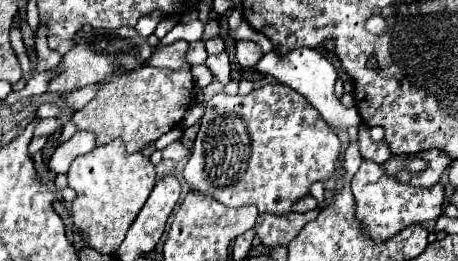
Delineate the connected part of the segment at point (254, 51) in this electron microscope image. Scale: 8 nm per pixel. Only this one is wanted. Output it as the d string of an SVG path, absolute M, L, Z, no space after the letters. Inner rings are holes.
M236 41L236 59L242 67L252 69L260 59L262 59L264 51L260 49L258 43L254 41Z

